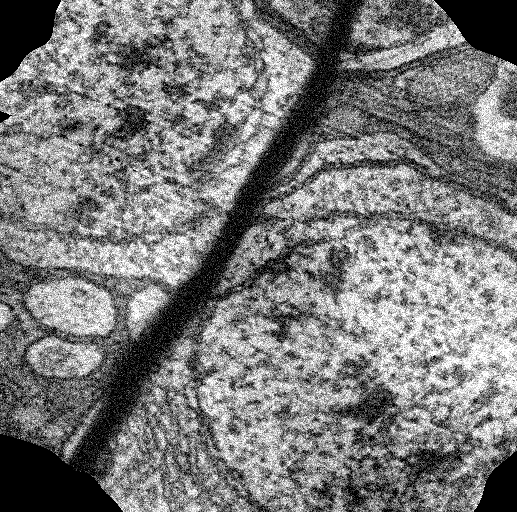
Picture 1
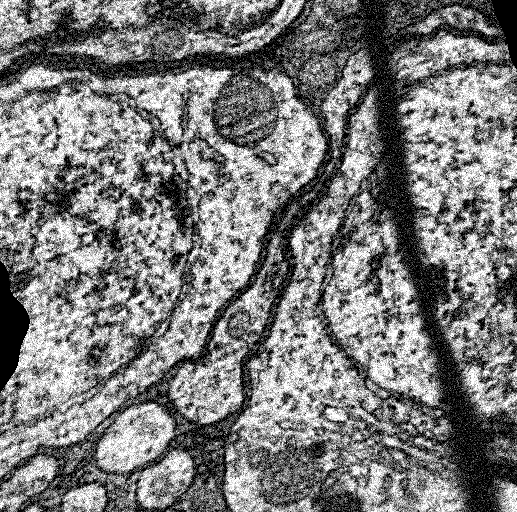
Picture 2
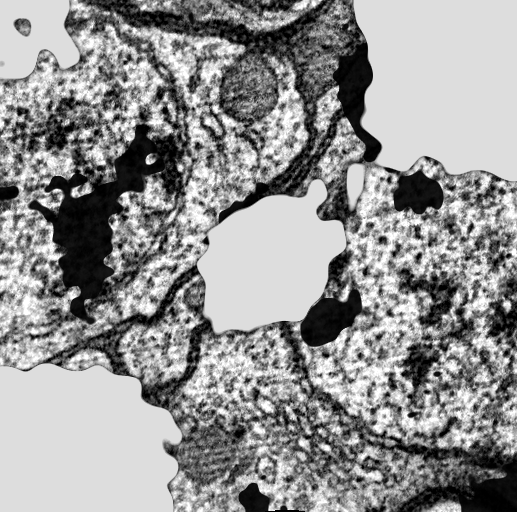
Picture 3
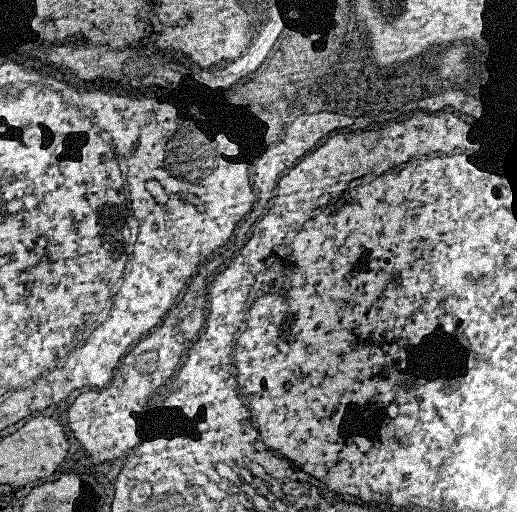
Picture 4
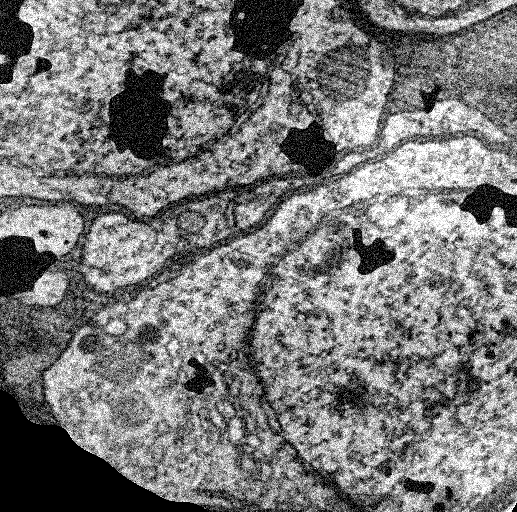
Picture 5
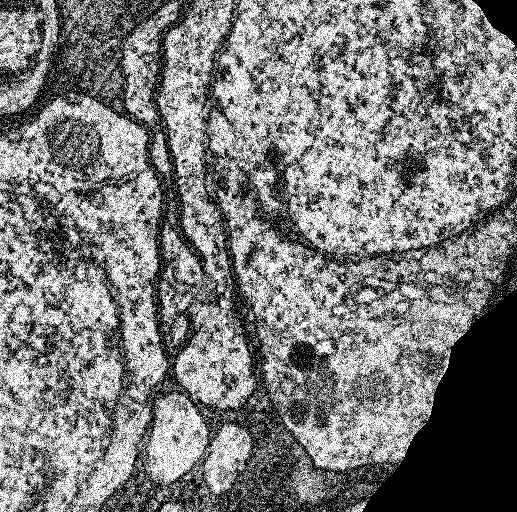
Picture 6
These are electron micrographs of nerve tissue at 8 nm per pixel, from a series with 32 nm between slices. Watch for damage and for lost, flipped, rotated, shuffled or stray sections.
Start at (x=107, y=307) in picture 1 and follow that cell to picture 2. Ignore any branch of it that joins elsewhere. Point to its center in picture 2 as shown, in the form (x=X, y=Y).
(x=142, y=432)

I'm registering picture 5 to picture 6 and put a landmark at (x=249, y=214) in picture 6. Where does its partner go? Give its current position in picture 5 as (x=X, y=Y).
(x=272, y=250)

